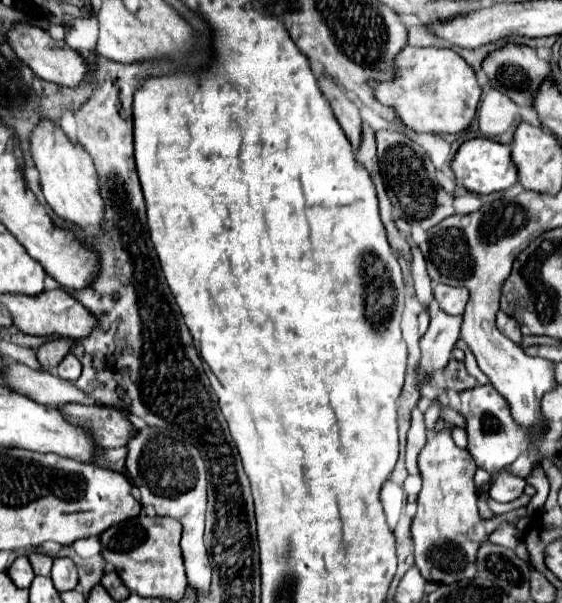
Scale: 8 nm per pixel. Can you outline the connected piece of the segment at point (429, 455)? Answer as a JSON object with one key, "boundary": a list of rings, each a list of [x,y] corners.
{"boundary":[[[445,427],[431,441],[427,441],[427,445],[423,447],[423,451],[419,455],[419,469],[421,469],[421,477],[423,477],[423,489],[421,489],[419,499],[417,499],[419,511],[411,523],[417,569],[421,571],[421,575],[427,581],[431,581],[431,573],[477,573],[475,561],[477,561],[477,551],[479,551],[481,543],[487,541],[487,537],[503,521],[509,521],[515,526],[520,517],[527,515],[527,507],[519,507],[505,513],[505,515],[495,515],[491,519],[481,519],[481,515],[477,511],[477,491],[475,491],[475,483],[473,483],[473,475],[475,475],[477,465],[475,465],[469,451],[459,449],[455,445],[449,427]]]}

